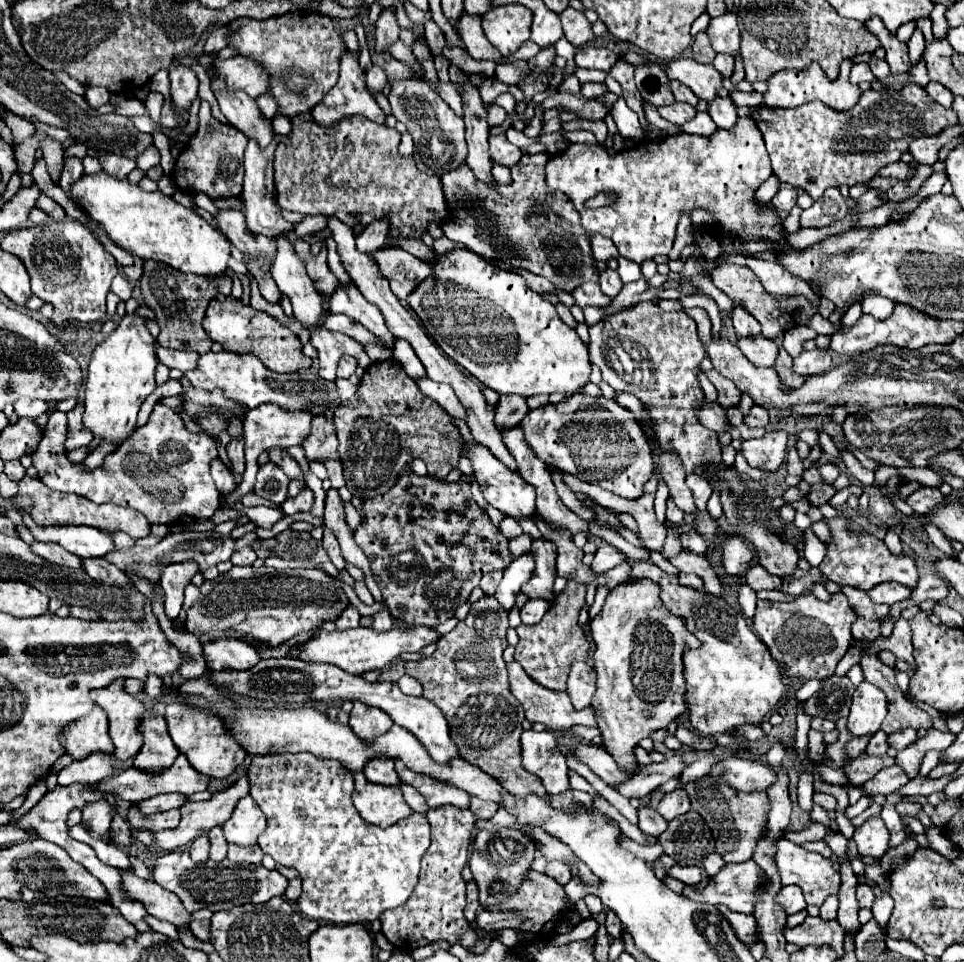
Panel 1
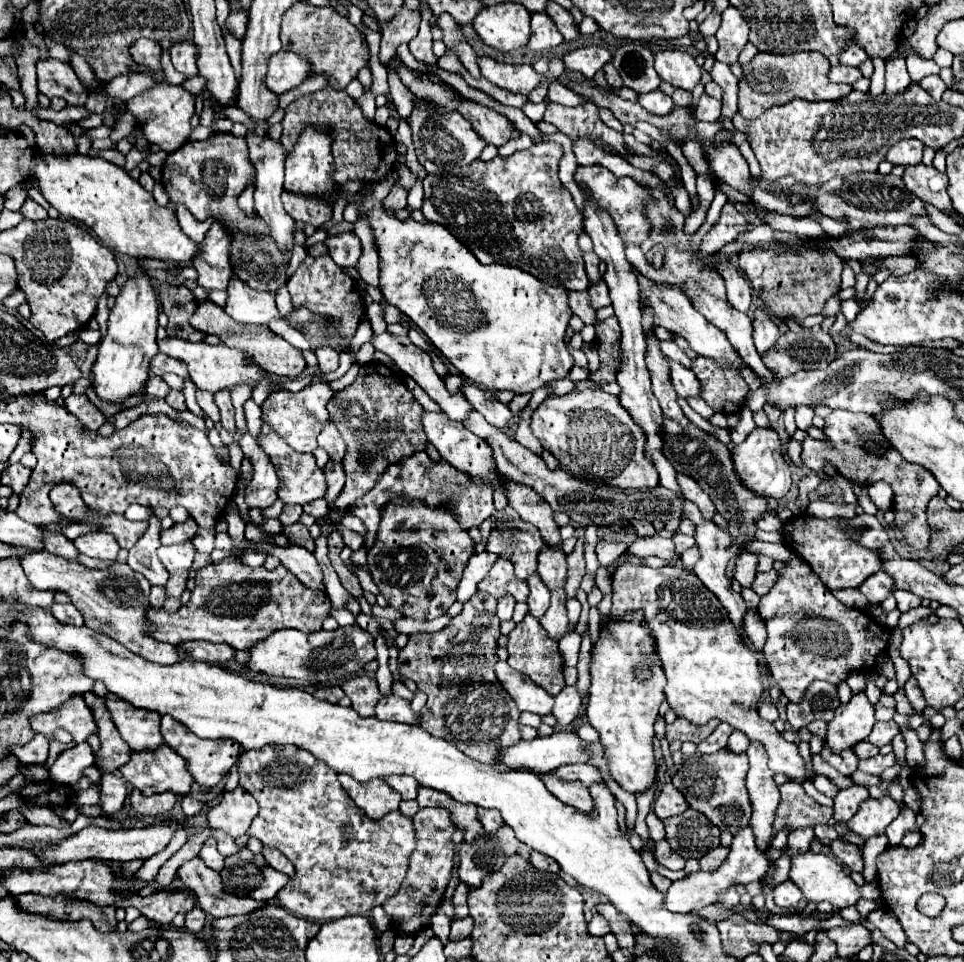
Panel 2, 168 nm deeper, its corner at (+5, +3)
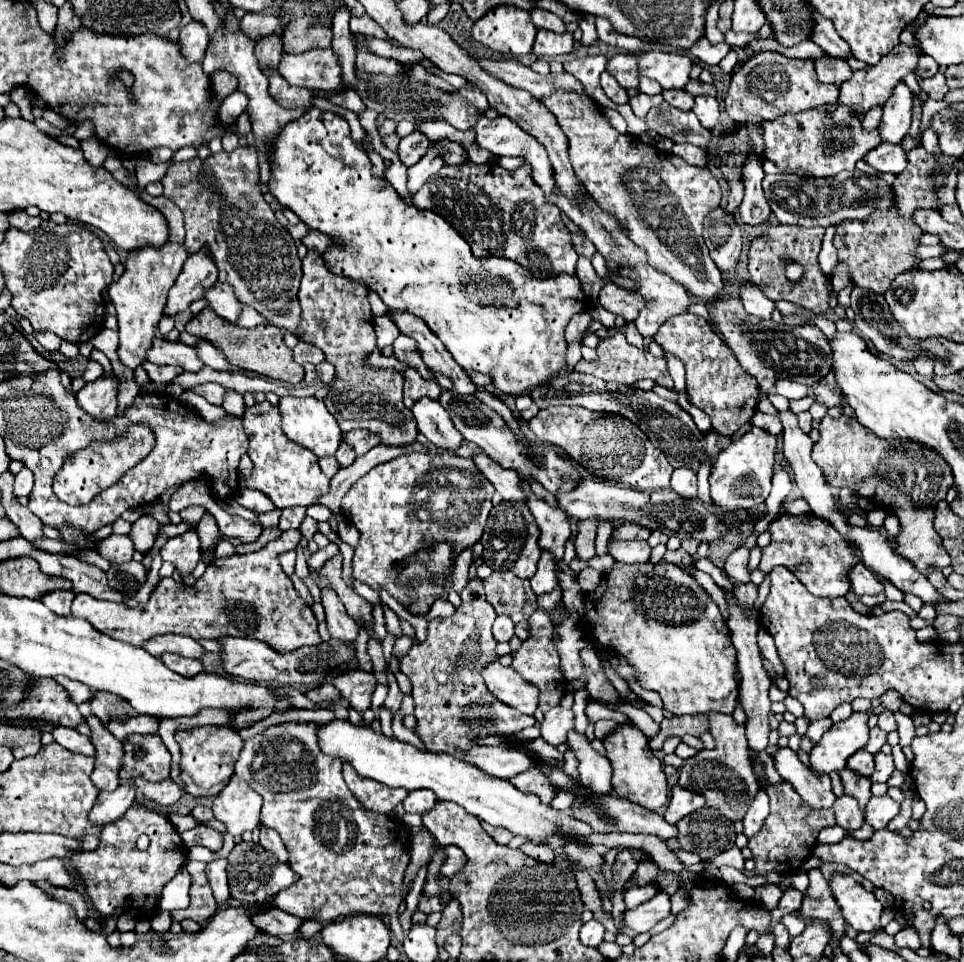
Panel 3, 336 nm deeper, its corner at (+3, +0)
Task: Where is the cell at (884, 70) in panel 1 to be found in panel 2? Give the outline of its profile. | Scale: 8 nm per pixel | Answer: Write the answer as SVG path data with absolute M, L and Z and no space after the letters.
M850 44L850 46L844 46L842 54L840 54L840 64L846 64L846 66L860 66L868 56L864 56L864 50L860 50L860 46L856 44Z

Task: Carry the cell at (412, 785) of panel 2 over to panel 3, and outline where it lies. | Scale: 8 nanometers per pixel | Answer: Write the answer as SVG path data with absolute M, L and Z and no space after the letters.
M418 789L410 791L408 797L404 799L404 809L412 813L424 813L436 803L436 795L430 793L430 789Z

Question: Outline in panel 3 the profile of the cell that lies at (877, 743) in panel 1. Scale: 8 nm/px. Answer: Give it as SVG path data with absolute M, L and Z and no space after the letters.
M860 749L858 753L854 753L854 757L850 757L848 767L854 769L856 773L860 773L860 775L870 777L872 771L874 771L874 755L868 753L866 749Z

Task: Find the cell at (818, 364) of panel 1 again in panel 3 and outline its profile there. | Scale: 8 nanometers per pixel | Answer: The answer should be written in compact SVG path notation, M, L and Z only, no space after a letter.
M724 297L718 303L708 307L710 319L716 323L716 333L722 337L722 341L734 351L738 363L744 371L748 371L760 385L764 393L768 393L778 377L786 377L796 383L812 385L826 377L832 369L832 357L830 357L830 345L822 337L822 331L818 329L818 341L814 337L802 337L802 327L790 327L790 325L776 325L770 321L760 321L754 315L748 315L740 303L738 297Z

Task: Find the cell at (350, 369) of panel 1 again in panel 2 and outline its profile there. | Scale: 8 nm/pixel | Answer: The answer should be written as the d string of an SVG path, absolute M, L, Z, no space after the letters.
M324 346L324 348L318 348L316 350L316 356L318 356L318 368L322 372L334 372L338 368L338 352Z

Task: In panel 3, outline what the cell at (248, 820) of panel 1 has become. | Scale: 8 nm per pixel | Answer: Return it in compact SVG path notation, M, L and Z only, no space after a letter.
M232 775L230 783L214 799L212 811L214 817L226 825L226 831L240 839L258 827L260 807L262 797L246 781Z

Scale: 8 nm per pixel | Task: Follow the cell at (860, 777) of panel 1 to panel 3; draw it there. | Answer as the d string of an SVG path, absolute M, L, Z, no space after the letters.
M880 751L880 753L874 755L874 761L876 761L876 769L874 769L874 773L870 775L870 779L872 779L872 781L878 781L878 783L886 783L888 777L892 775L892 771L896 769L892 755L884 755L884 753Z

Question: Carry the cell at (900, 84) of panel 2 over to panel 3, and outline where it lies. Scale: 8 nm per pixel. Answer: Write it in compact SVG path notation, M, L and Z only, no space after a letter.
M900 81L894 93L884 103L880 137L884 143L900 143L908 133L912 121L912 91L904 81Z

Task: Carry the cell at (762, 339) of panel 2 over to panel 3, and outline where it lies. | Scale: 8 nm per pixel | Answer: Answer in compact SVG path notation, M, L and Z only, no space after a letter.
M742 283L742 289L740 289L740 301L744 305L744 309L758 317L758 319L770 319L772 317L772 311L774 311L774 301L770 301L768 297L764 297L762 291L758 291L754 285L750 283Z

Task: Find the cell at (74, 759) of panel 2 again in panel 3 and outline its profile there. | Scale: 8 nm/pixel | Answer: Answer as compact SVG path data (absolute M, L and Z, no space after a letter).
M56 727L54 731L54 739L56 743L60 743L62 747L66 747L72 753L82 753L82 755L94 755L94 745L88 737L80 735L76 729L68 729L68 727Z

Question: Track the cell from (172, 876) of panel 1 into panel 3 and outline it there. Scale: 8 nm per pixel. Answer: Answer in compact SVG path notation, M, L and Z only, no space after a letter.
M238 839L236 847L228 855L228 885L230 897L240 905L258 905L270 901L278 891L290 887L298 881L298 875L290 869L288 863L280 863L272 853L264 851L252 841Z

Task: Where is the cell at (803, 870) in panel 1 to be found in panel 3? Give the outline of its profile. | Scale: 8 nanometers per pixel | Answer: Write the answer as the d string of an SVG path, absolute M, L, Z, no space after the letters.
M832 873L830 891L846 923L850 923L856 931L878 929L884 907L874 897L874 893L866 891L860 883L856 883L850 875L844 873Z

